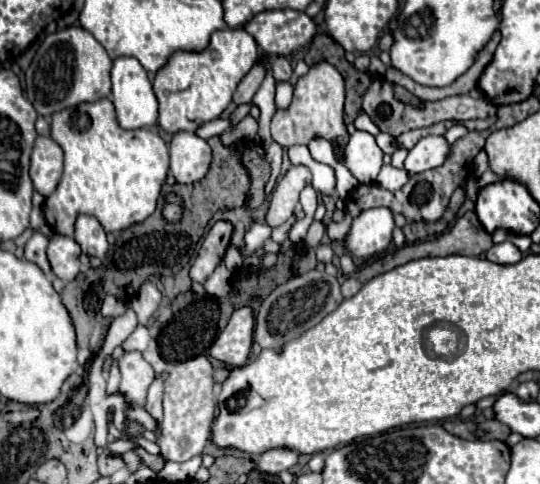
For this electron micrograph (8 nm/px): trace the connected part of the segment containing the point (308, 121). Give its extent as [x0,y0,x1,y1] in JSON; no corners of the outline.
[271,63,349,147]

